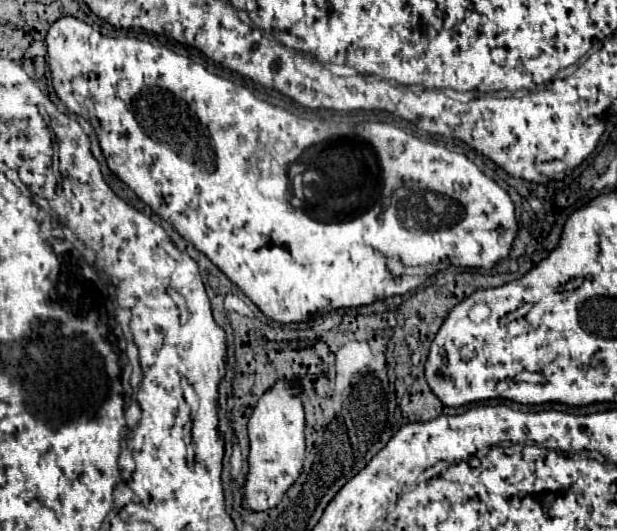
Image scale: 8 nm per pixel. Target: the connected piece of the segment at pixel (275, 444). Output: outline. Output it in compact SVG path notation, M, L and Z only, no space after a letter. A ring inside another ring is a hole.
M276 382L256 404L248 420L250 454L248 476L244 482L242 508L250 512L264 512L276 508L286 490L296 482L304 462L304 408L298 398L300 390L288 382Z

